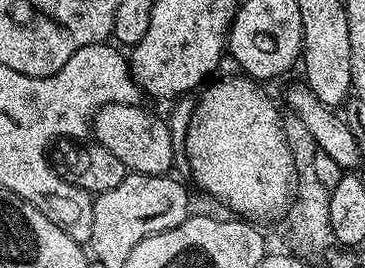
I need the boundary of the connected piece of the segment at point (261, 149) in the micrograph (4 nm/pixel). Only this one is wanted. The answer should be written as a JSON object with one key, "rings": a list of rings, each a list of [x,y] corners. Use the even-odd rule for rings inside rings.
{"rings":[[[246,75],[238,76],[212,80],[203,90],[208,89],[200,96],[198,94],[188,135],[185,136],[185,151],[191,168],[190,180],[195,180],[204,194],[227,204],[236,218],[250,219],[255,223],[286,218],[291,204],[296,201],[295,188],[299,185],[300,170],[295,169],[291,145],[283,134],[279,113],[270,95],[263,90],[266,88]]]}

